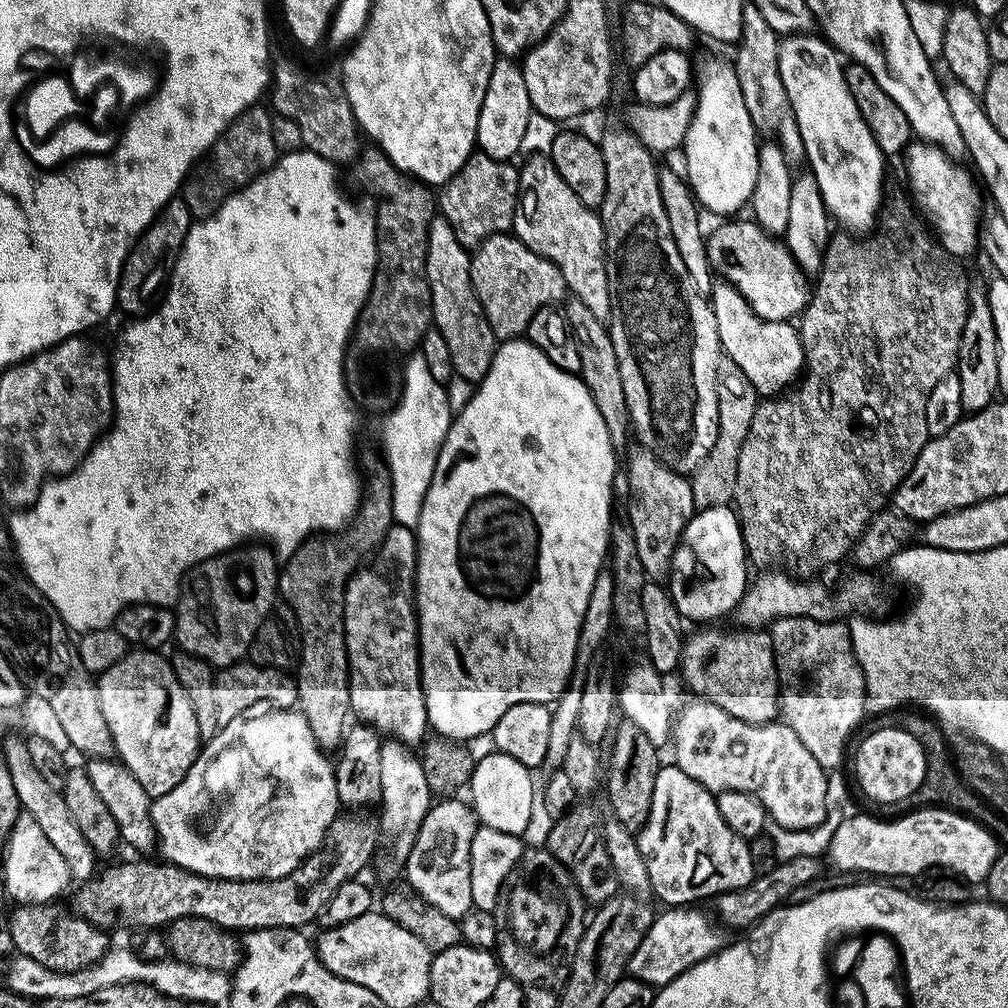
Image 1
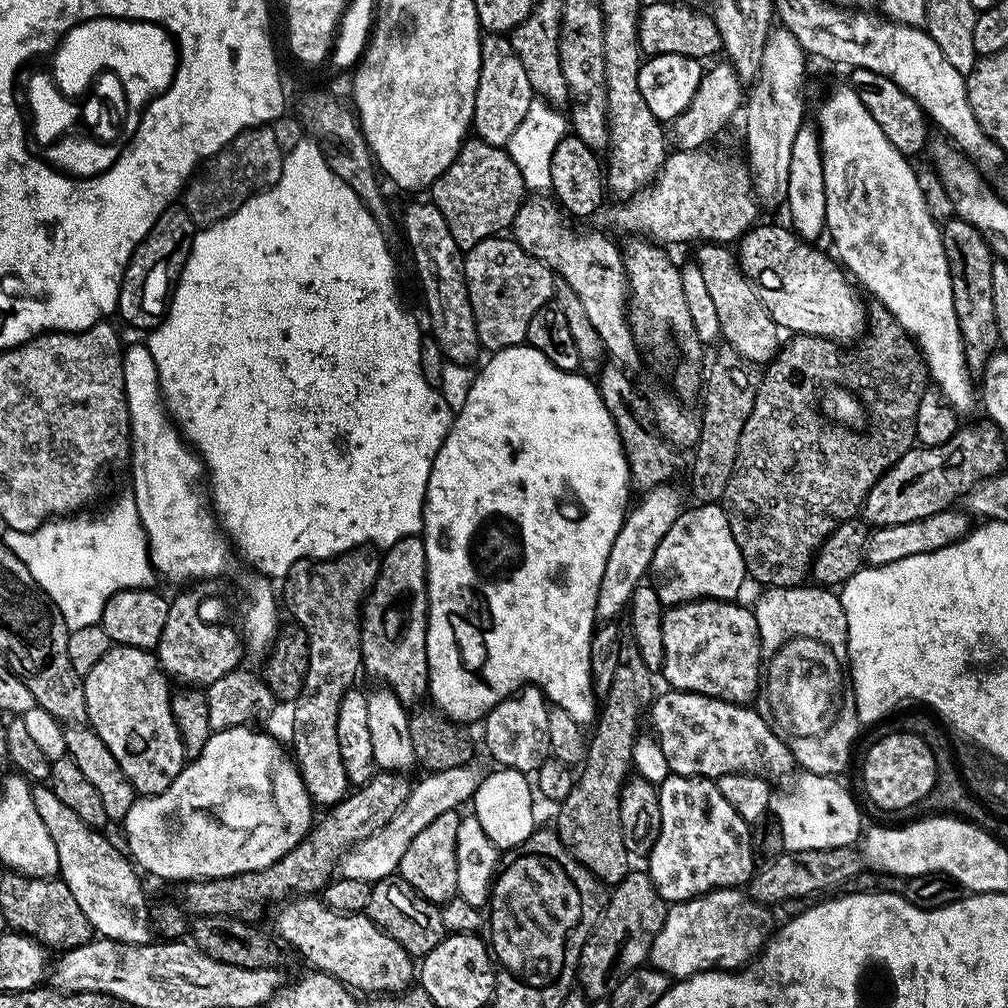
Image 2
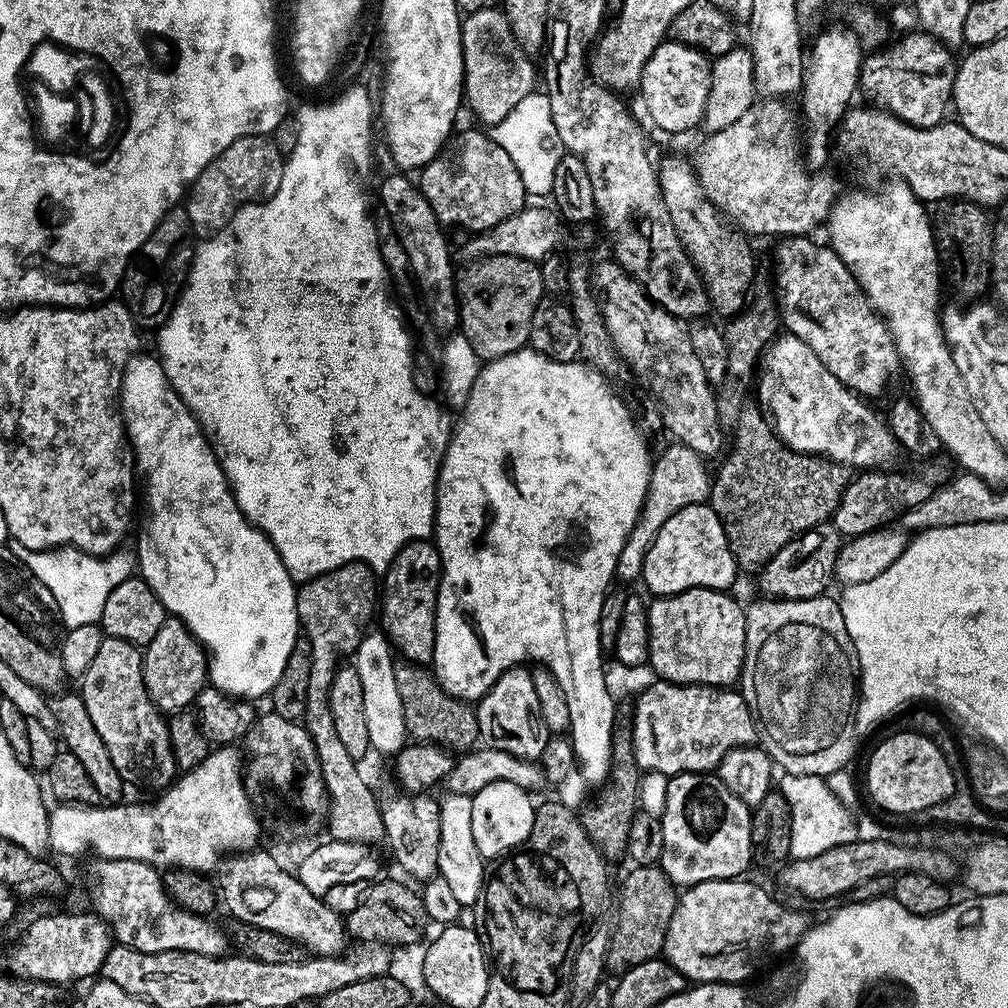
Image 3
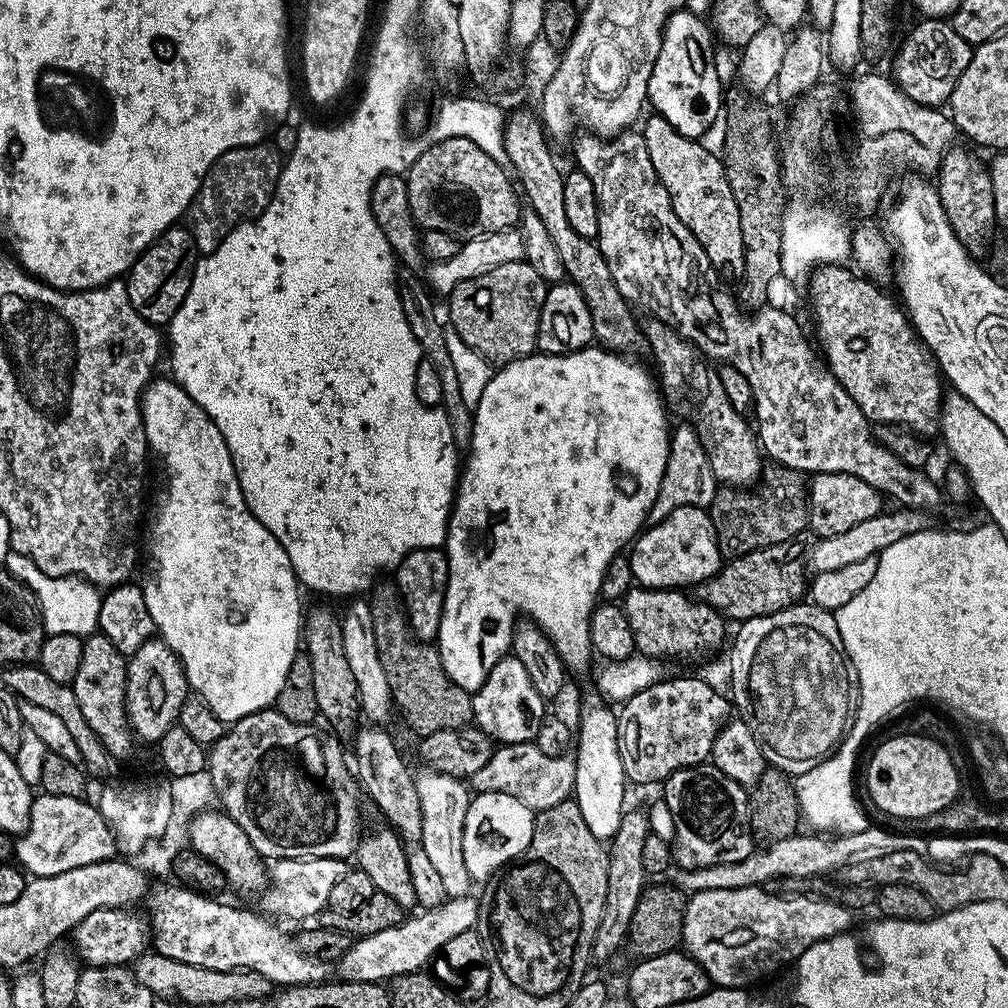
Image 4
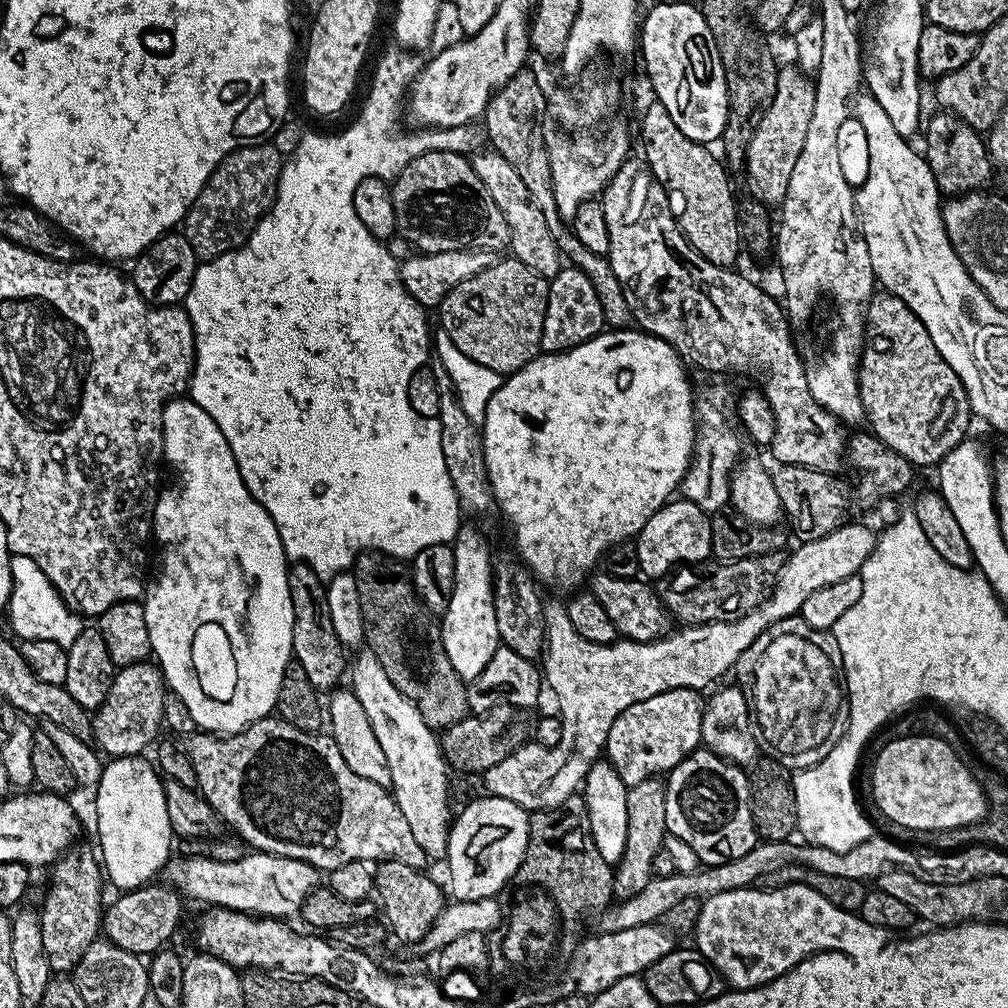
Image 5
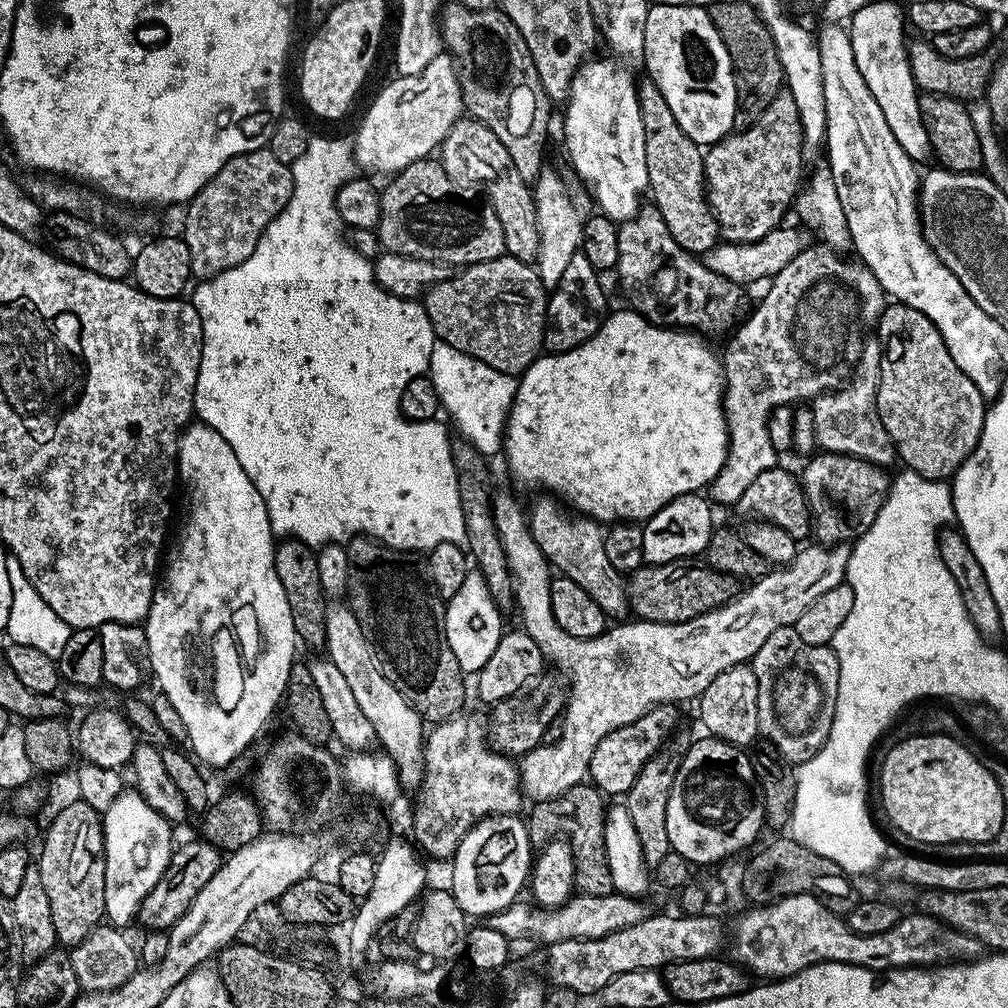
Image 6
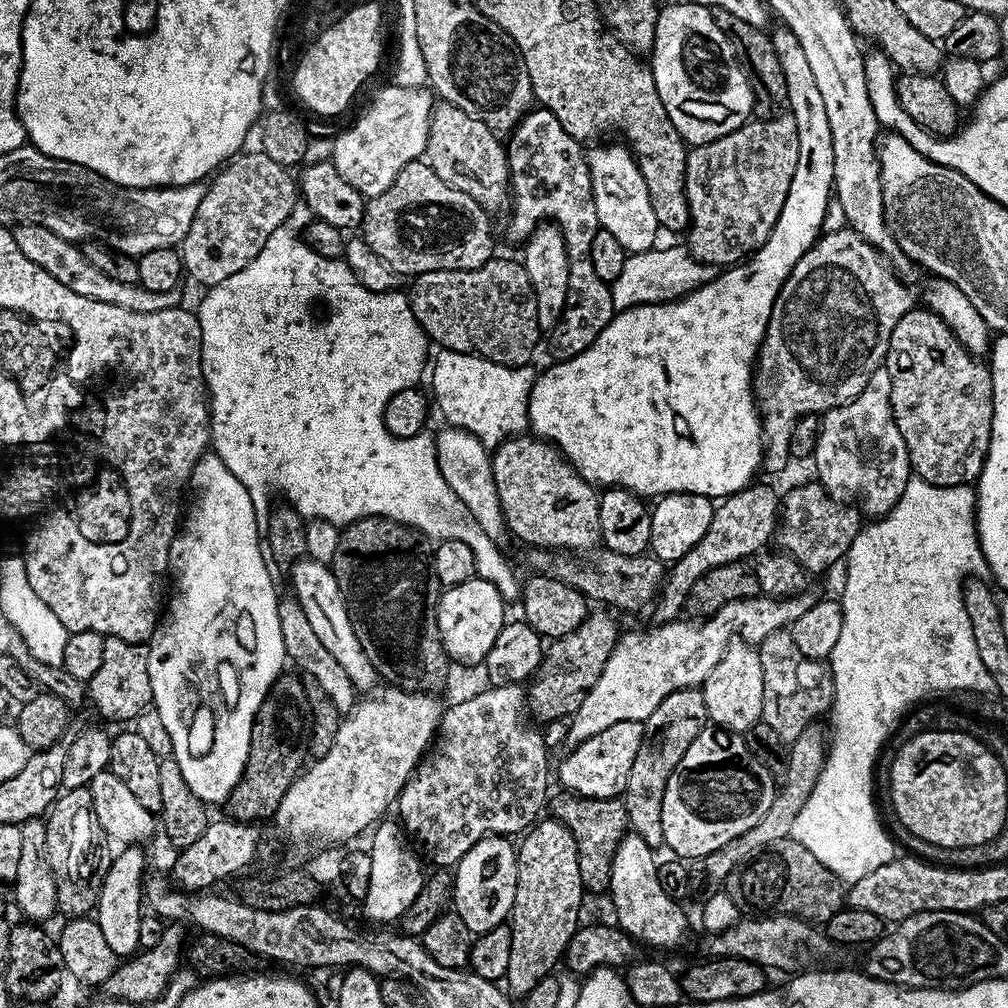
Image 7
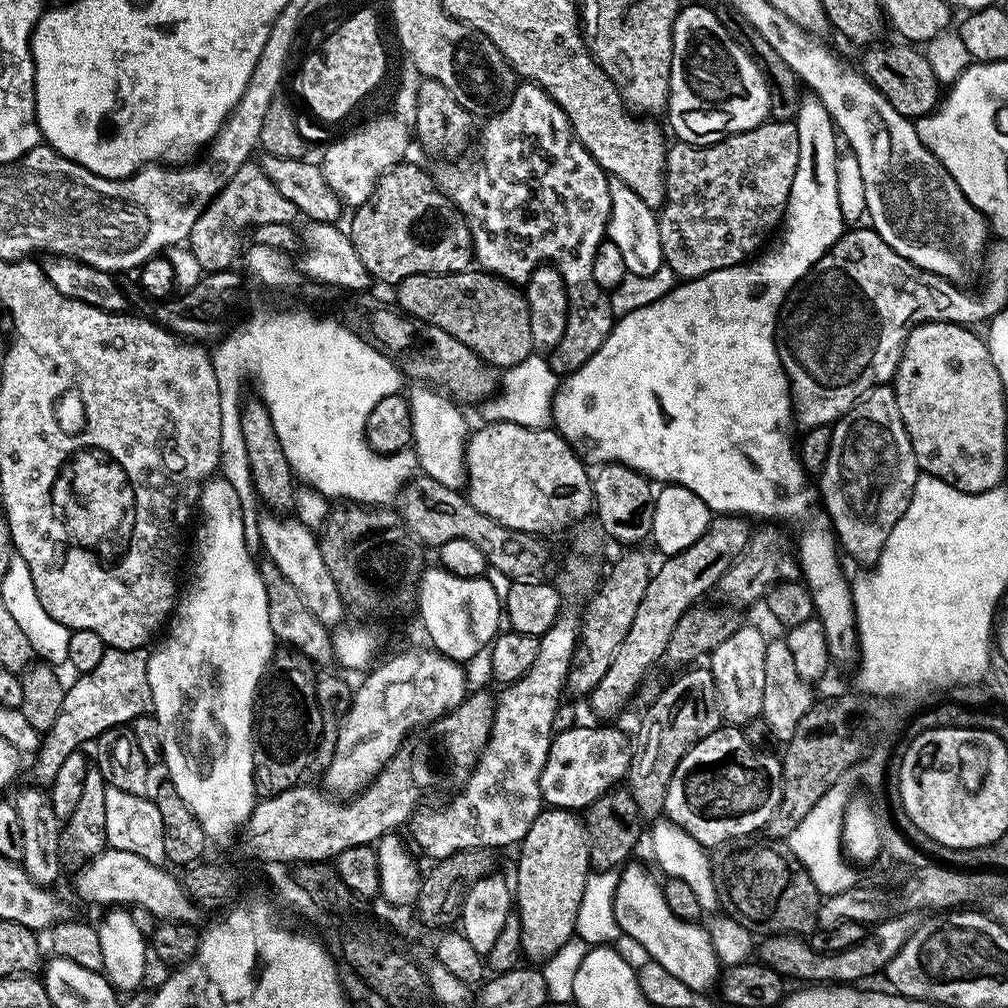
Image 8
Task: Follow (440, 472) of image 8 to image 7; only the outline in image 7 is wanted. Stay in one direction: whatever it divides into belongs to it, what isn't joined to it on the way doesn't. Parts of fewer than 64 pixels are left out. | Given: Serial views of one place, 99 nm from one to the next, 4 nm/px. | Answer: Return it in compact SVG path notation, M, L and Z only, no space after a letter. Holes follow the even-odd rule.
M444 426L440 433L435 433L436 457L438 466L442 470L442 478L462 498L466 510L474 514L474 522L486 530L486 534L492 541L500 542L503 536L509 535L507 524L504 522L504 511L498 498L498 490L494 486L494 474L492 473L492 457L489 449L485 448L478 438L474 438L469 432L463 432L460 428Z

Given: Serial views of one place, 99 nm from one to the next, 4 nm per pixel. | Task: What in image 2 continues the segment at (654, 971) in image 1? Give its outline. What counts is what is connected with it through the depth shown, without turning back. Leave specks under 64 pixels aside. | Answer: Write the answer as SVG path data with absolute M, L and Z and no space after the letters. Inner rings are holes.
M713 888L695 900L682 900L673 903L666 914L666 922L662 930L658 930L658 938L654 938L654 946L650 950L647 963L659 972L665 972L670 978L692 976L695 972L715 972L717 970L739 970L752 963L760 954L766 938L774 932L771 911L765 905L753 900L747 891L735 888Z

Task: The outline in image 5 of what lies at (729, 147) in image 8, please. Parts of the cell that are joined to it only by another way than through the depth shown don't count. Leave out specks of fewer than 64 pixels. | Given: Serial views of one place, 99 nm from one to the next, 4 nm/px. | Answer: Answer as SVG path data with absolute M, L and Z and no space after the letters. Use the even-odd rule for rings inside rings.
M781 67L776 73L774 98L762 114L762 122L754 130L748 148L744 152L742 167L748 175L748 188L764 206L783 205L786 198L786 186L790 186L790 174L798 163L798 154L802 154L805 145L806 129L814 109L815 86L799 67Z

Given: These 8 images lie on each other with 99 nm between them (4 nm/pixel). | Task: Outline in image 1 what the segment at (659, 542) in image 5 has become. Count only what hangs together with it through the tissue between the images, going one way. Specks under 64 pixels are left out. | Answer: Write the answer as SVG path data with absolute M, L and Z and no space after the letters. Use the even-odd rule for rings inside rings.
M723 504L701 508L690 518L672 559L666 587L681 617L716 622L719 616L735 613L750 587L750 561L744 550L744 535L735 507Z

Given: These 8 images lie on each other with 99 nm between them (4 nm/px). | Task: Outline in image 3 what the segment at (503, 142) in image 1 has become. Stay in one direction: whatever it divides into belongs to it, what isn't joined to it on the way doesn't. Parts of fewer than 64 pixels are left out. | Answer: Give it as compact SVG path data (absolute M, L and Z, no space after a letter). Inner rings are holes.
M499 7L467 13L463 17L460 33L464 51L464 99L467 107L472 107L481 125L495 126L510 114L510 110L514 110L514 106L518 106L518 102L522 102L522 98L526 98L526 94L537 87L537 65L535 68L532 65L535 64L533 57L527 56L522 46L518 46L510 30L508 17Z

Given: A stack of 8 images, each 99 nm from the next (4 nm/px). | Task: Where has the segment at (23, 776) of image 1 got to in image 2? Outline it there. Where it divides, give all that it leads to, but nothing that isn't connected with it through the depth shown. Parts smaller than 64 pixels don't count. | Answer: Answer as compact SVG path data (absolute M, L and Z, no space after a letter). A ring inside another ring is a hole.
M33 787L32 797L42 823L46 830L50 830L50 838L54 838L54 846L58 850L58 876L74 894L79 909L89 919L93 933L123 944L153 943L150 901L140 881L141 873L134 867L133 861L121 849L120 853L104 837L101 829L86 826L86 822L82 822L82 818L78 818L78 814L74 814L74 810L70 810L70 806L66 806L66 802L62 802L51 787Z

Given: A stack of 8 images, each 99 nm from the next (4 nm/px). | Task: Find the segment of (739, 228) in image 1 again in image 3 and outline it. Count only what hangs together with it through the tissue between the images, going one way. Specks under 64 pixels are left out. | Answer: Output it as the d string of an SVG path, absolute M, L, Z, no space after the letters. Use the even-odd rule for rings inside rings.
M794 236L783 241L784 244L776 252L776 280L774 276L774 295L778 301L778 316L789 333L797 336L802 342L806 342L806 346L810 346L810 350L814 350L814 354L818 354L818 358L822 362L822 366L826 366L826 370L830 370L830 374L834 374L838 378L838 382L842 382L857 396L865 398L873 398L872 396L880 396L892 384L892 379L896 375L901 375L902 361L900 354L896 349L894 338L888 329L888 323L884 317L872 307L872 303L868 300L868 296L860 289L860 283L852 277L852 271L842 262L842 258L838 258L838 254L827 243L815 244L812 238L808 236Z

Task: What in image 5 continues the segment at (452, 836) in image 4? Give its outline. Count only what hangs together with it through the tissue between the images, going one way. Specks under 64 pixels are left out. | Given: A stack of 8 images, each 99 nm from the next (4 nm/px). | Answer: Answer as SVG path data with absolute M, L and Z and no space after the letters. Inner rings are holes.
M361 651L362 654L356 661L350 664L350 687L358 702L362 704L362 710L366 712L366 718L370 718L370 726L374 726L374 738L378 738L378 746L382 746L382 754L386 754L386 766L390 766L390 778L392 779L390 793L396 800L398 807L414 834L415 841L429 858L447 857L448 855L448 830L450 827L450 815L448 816L448 774L444 753L440 751L440 741L437 733L418 714L418 710L405 698L390 682L386 670L374 658L370 651Z

